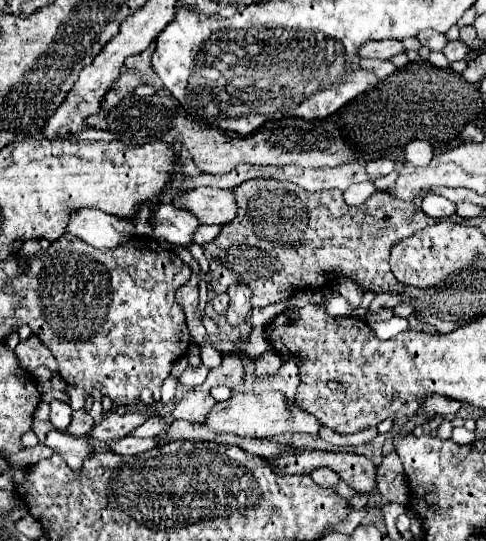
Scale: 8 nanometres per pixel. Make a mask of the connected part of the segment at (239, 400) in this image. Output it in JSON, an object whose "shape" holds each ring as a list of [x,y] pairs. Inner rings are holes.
{"shape":[[[264,392],[264,394],[232,394],[226,402],[216,402],[202,422],[206,428],[214,430],[216,434],[238,434],[238,436],[254,436],[254,438],[272,438],[284,432],[308,432],[318,434],[320,422],[300,410],[294,408],[292,412],[286,410],[286,398],[280,392]]]}

